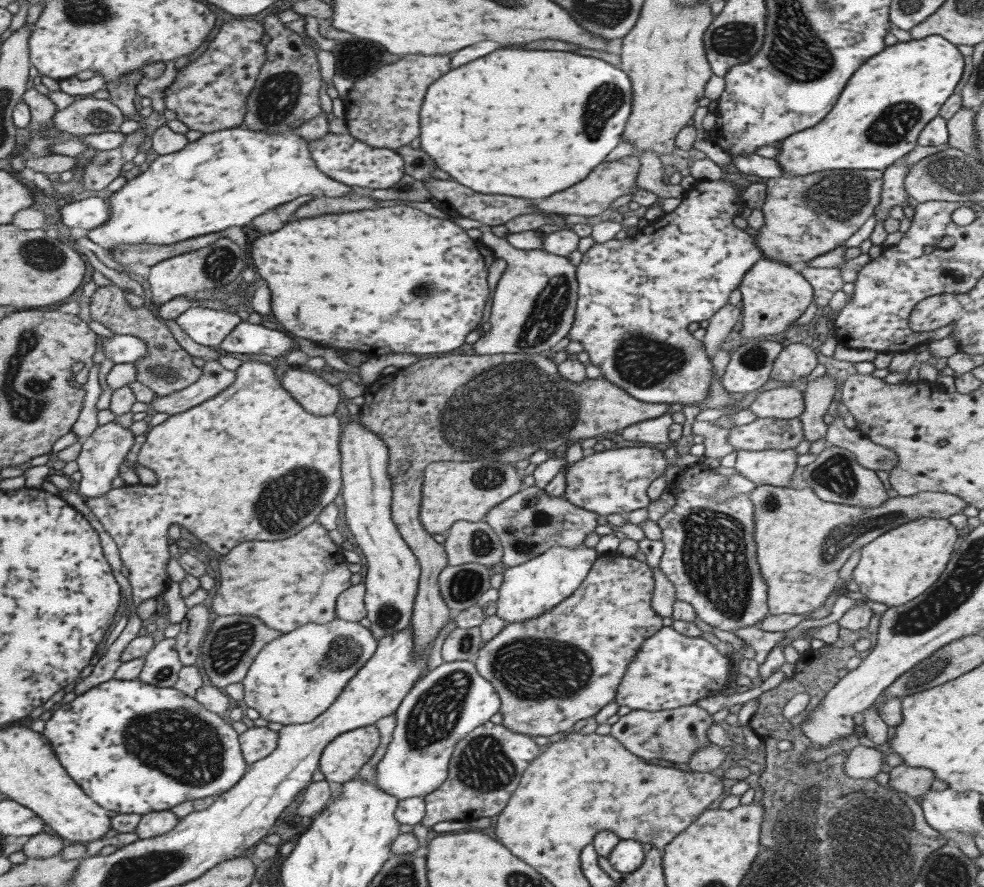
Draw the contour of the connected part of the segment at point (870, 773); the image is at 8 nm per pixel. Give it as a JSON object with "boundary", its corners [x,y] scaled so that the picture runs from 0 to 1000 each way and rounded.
{"boundary":[[[871,840],[860,851],[857,871],[863,877],[888,876],[895,870],[898,851],[893,843]]]}

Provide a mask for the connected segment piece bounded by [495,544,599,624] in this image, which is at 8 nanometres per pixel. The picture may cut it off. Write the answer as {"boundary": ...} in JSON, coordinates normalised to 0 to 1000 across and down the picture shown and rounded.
{"boundary":[[[592,613],[584,619],[561,617],[523,639],[510,640],[503,690],[514,703],[529,702],[551,694],[574,676],[595,652],[603,634],[609,628],[604,619]]]}

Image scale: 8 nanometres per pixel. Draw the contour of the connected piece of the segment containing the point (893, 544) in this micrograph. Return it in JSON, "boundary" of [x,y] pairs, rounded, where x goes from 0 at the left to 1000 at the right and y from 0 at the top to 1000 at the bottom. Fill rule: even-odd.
{"boundary":[[[932,584],[891,604],[889,609],[877,616],[873,620],[873,634],[869,636],[864,649],[873,662],[872,666],[883,679],[895,679],[901,684],[916,683],[941,666],[955,651],[970,622],[971,609],[981,599],[982,596],[972,598],[962,585]]]}

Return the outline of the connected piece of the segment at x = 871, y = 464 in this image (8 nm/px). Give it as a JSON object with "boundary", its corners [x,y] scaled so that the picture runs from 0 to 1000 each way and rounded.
{"boundary":[[[848,471],[839,481],[837,494],[840,499],[866,510],[871,523],[881,530],[902,533],[912,523],[912,513],[904,505],[885,498],[875,486],[860,483],[855,471]]]}

